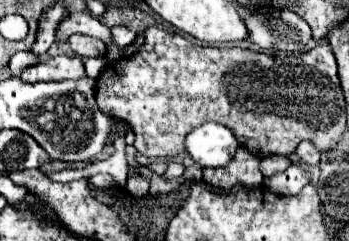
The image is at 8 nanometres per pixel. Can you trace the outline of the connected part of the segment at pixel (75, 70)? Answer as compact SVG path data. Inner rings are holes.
M55 56L47 58L35 66L29 66L21 72L21 78L27 82L39 80L77 80L85 76L85 68L79 56Z

